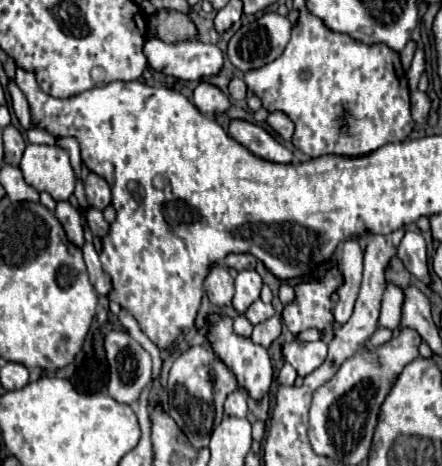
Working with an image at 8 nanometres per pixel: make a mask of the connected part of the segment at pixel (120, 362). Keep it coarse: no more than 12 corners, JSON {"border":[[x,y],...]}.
{"border":[[126,331],[104,339],[108,393],[138,401],[152,375],[152,359]]}

